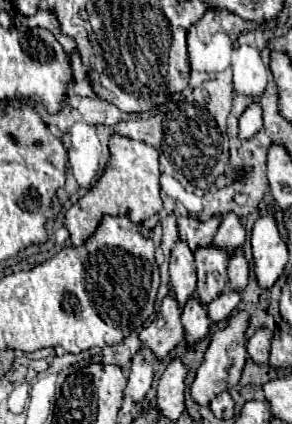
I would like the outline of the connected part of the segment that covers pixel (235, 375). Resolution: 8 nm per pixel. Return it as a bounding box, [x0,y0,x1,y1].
[190,311,250,405]

